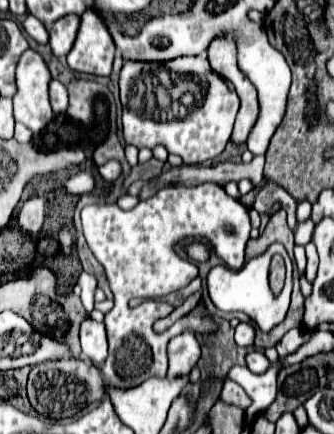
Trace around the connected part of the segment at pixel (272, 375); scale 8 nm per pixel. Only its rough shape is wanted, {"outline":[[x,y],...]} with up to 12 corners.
{"outline":[[245,365],[231,367],[227,377],[251,395],[246,416],[275,401],[277,369],[263,375]]}

